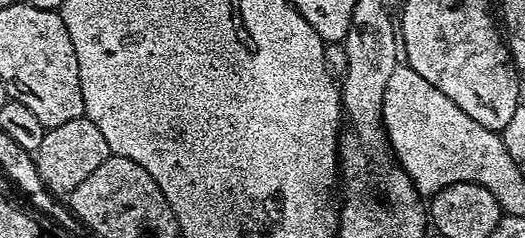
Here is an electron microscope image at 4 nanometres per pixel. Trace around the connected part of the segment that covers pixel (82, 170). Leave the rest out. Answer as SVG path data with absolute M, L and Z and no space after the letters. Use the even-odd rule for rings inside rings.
M85 116L76 120L68 120L68 124L51 126L46 131L44 140L40 140L40 148L32 151L36 172L42 185L54 196L69 196L73 190L80 188L100 164L109 158L111 153L108 140L104 140L100 128L92 124L92 120Z

